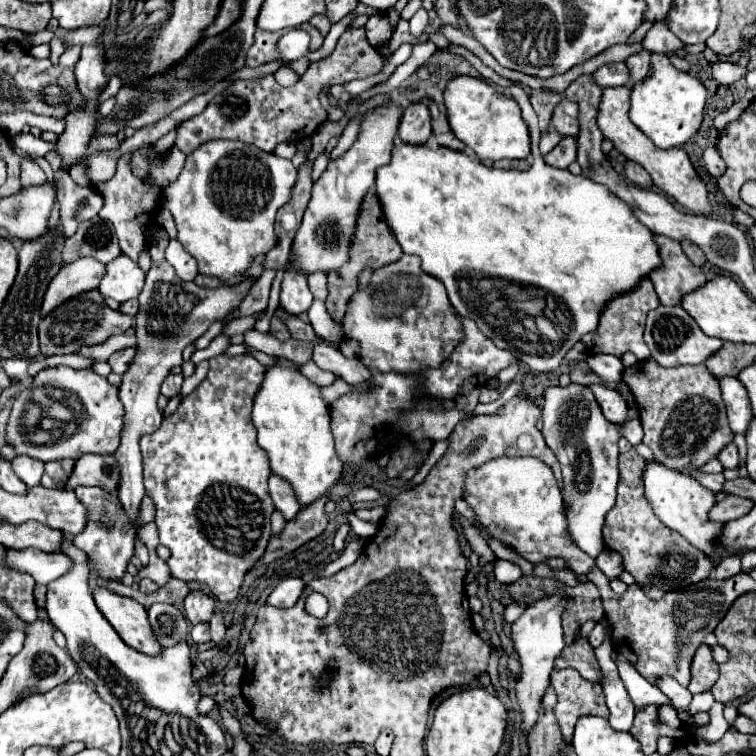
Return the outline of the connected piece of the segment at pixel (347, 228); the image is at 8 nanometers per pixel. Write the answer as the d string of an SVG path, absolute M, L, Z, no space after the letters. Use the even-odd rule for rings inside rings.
M384 104L366 112L360 126L360 136L352 144L352 148L340 158L328 160L328 168L312 186L312 198L304 212L300 232L296 232L294 236L292 262L286 266L288 272L298 272L308 278L314 272L328 274L348 262L352 232L356 232L360 204L366 192L374 186L376 168L390 162L390 150L394 146L400 116L402 110L394 104Z

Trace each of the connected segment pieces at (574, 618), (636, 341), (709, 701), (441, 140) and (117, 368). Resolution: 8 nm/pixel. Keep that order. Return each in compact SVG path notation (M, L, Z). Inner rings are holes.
M584 582L576 588L570 588L568 592L574 598L574 604L564 612L564 640L566 644L574 642L576 632L580 630L580 626L588 620L600 622L604 616L604 608L600 602L600 594L598 588L592 582Z
M644 276L644 280L636 288L612 298L606 304L604 312L600 314L600 324L598 324L596 332L588 332L582 336L586 352L588 354L614 354L614 356L622 356L624 352L632 352L632 354L636 354L638 361L648 360L650 352L648 352L648 346L644 344L644 336L642 336L644 322L646 322L646 314L650 310L654 310L658 304L660 304L660 300L654 292L654 284L650 282L648 276Z
M708 690L708 692L702 692L702 694L696 694L694 698L692 698L692 704L688 706L688 710L690 710L690 714L696 714L696 712L708 712L710 708L712 708L712 704L714 704L716 700L714 700L714 696L712 696L712 692Z
M448 132L445 134L438 134L436 136L436 142L438 144L442 144L442 146L448 146L448 148L456 148L456 150L466 150L466 146L452 134L452 132Z
M124 348L120 352L114 352L108 358L108 364L110 364L110 368L112 368L114 374L124 374L132 358L134 358L134 348Z

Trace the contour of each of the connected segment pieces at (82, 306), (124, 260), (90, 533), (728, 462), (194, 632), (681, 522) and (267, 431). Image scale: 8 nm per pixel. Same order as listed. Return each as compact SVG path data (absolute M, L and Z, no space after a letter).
M98 290L84 292L80 296L70 298L68 302L54 308L42 322L40 322L40 350L46 356L52 354L72 354L82 344L102 344L114 334L124 334L132 326L132 318L126 314L120 314L116 310L110 310L102 302L102 294Z
M120 254L116 260L106 264L106 272L100 280L98 290L118 302L126 302L140 294L144 286L144 276L146 274L134 260Z
M78 486L76 496L88 510L89 521L86 528L72 538L72 542L88 554L88 558L94 562L94 568L102 578L122 578L124 570L128 566L128 560L132 558L134 550L134 540L136 540L136 530L134 524L130 522L130 516L124 514L120 508L120 500L116 494L108 494L102 488L88 488L88 486Z
M734 444L724 446L720 456L718 456L718 460L720 460L720 464L724 468L736 468L738 466L738 450L736 450L736 446Z
M208 622L192 626L192 630L190 630L190 638L192 638L196 644L208 642L208 640L210 640L210 634L208 634Z
M652 460L646 462L646 468L642 472L642 484L644 484L644 498L648 500L648 504L656 512L658 520L662 524L666 524L668 528L680 532L692 546L696 546L704 554L706 552L710 554L712 540L718 536L718 532L722 528L722 524L714 524L708 520L708 510L716 502L714 492L710 492L702 484L698 484L698 480L694 480L692 476L668 470L662 464L652 462Z
M278 358L274 366L266 368L264 380L254 396L252 422L258 430L258 444L268 452L272 472L294 486L302 506L320 498L342 474L342 464L336 458L334 438L328 428L328 416L322 388L310 382L296 362Z

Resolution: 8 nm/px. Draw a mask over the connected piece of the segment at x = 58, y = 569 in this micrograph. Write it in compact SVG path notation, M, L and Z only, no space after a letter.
M26 548L26 550L8 550L6 564L20 570L28 572L34 576L36 584L50 584L52 580L60 578L68 570L72 570L74 562L62 552L56 554L46 554L36 548Z

